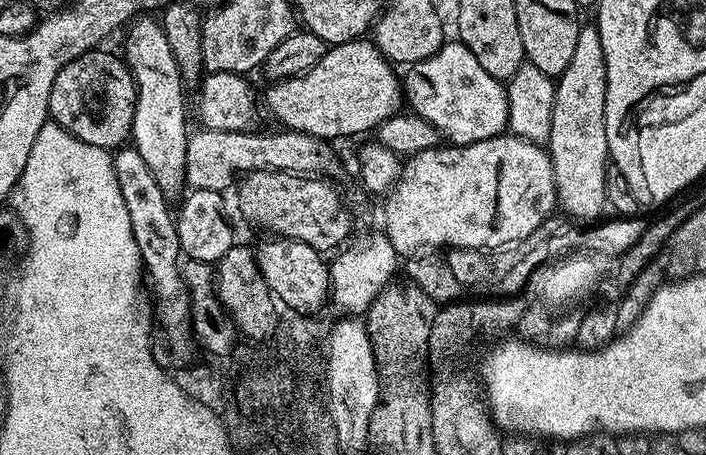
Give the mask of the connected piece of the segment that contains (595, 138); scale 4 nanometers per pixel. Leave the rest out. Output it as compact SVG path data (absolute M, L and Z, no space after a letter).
M588 22L581 25L570 65L555 83L550 132L546 143L548 157L552 159L552 169L556 171L556 199L559 207L565 208L563 211L569 217L572 215L580 220L590 220L586 222L595 221L597 219L595 216L606 208L606 182L610 169L610 157L606 142L605 92L606 60L602 51L601 36L596 26Z

